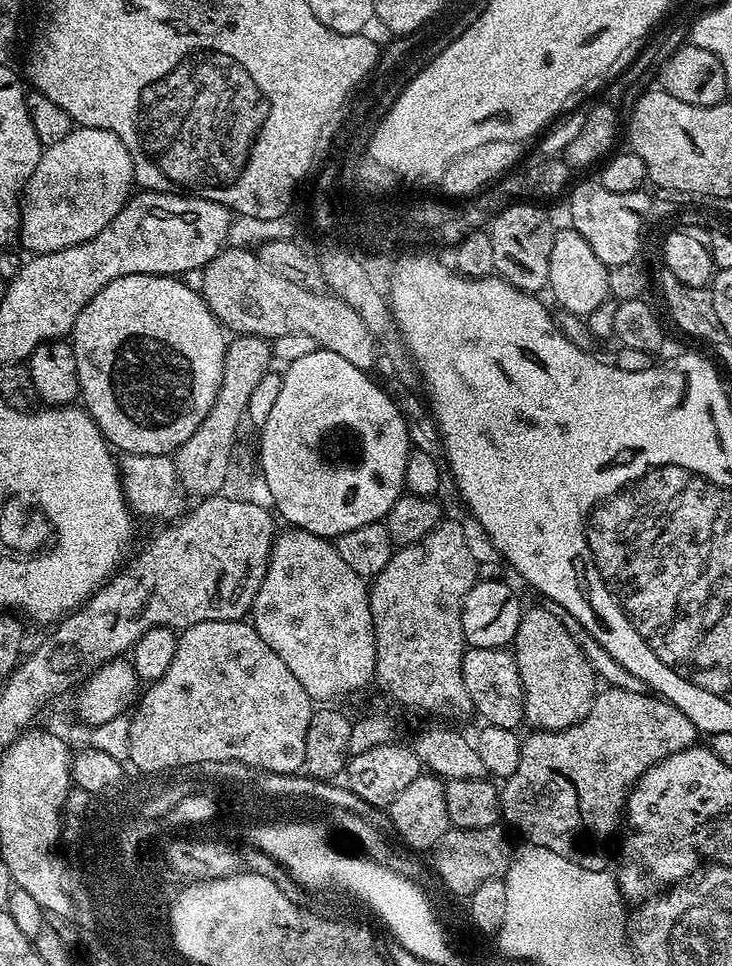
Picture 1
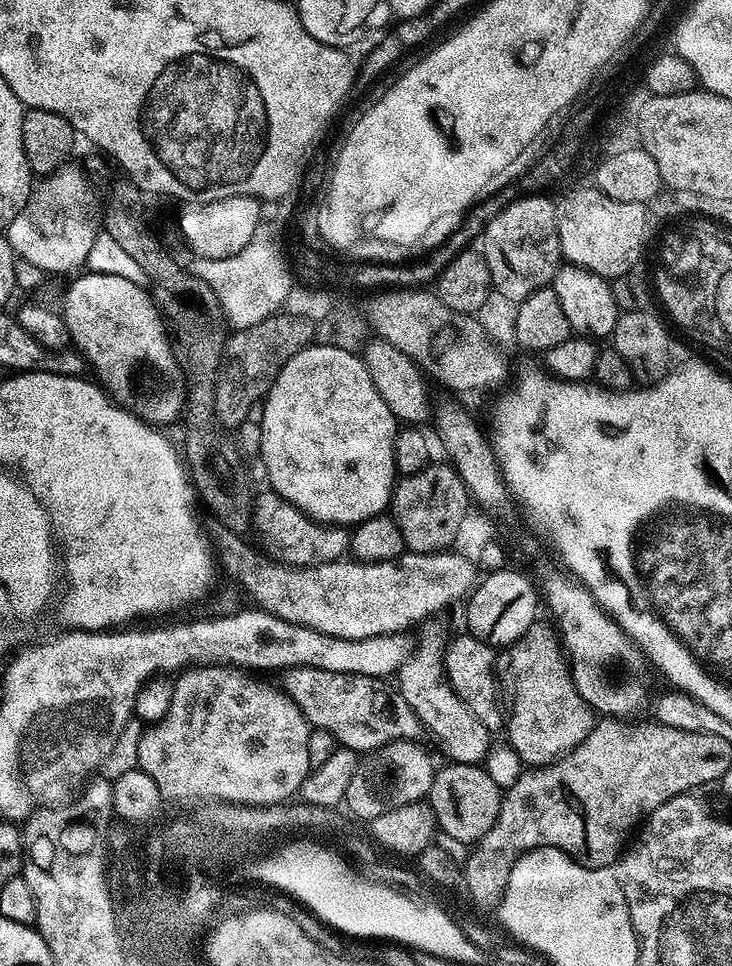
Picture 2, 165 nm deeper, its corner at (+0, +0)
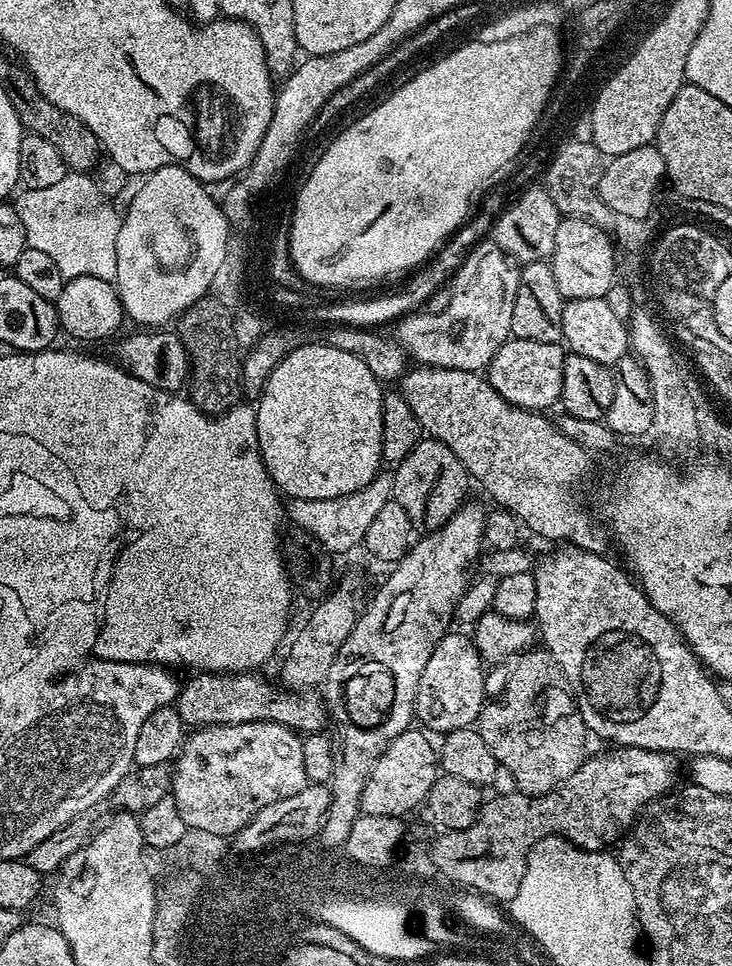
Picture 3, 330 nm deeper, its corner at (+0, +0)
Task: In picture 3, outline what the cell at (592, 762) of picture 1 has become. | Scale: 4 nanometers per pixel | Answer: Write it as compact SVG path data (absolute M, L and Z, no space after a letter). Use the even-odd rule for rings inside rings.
M623 746L611 750L601 756L589 755L577 772L544 796L528 796L519 790L505 796L493 795L489 804L487 801L481 807L476 823L466 828L464 840L458 840L458 830L452 832L454 838L448 842L454 842L454 850L458 850L452 854L474 854L486 847L486 842L502 838L530 842L546 836L563 836L587 852L611 849L611 844L615 845L635 824L637 816L652 801L673 791L677 783L677 757L673 753Z

